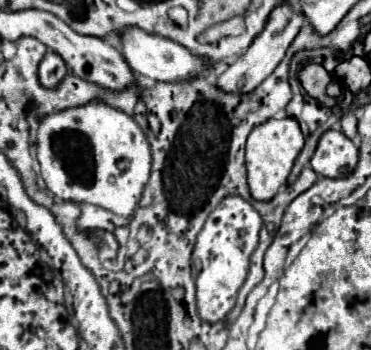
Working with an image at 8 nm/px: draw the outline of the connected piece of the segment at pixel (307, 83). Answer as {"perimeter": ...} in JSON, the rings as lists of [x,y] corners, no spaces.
{"perimeter":[[[308,62],[304,64],[304,68],[298,72],[298,80],[302,84],[302,88],[314,98],[318,100],[322,106],[334,106],[336,100],[330,98],[326,94],[326,86],[332,82],[332,74],[324,70],[324,66],[320,64],[314,64],[314,62]]]}

